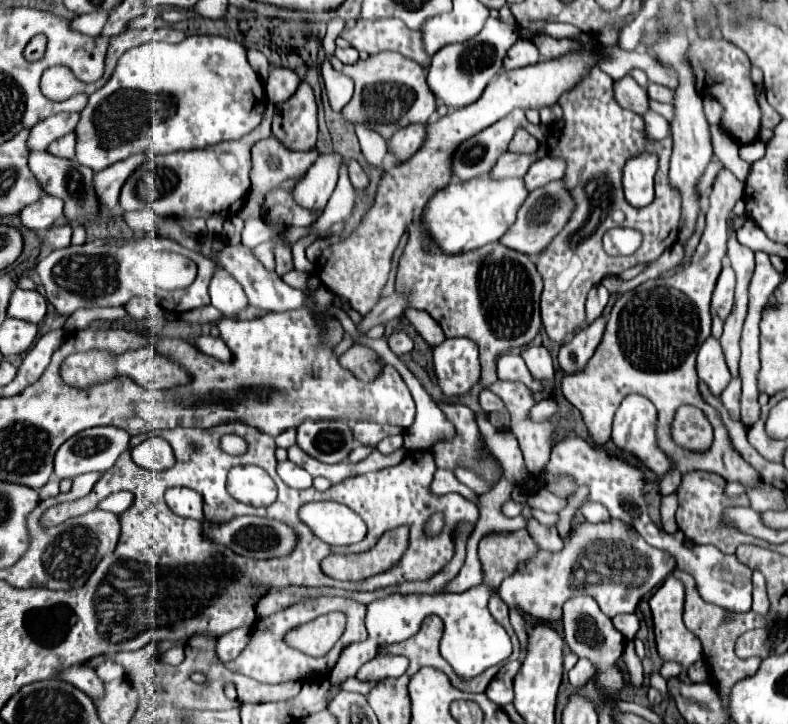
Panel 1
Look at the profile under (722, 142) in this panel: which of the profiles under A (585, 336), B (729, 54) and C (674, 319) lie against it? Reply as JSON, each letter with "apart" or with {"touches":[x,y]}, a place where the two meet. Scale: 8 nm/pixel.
{"A":"apart","B":{"touches":[728,133]},"C":{"touches":[733,174]}}

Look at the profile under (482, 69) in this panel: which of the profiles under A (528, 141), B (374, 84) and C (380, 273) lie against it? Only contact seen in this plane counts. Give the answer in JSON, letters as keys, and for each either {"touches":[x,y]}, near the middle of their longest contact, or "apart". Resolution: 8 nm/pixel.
{"A":"apart","B":{"touches":[429,87]},"C":{"touches":[479,96]}}

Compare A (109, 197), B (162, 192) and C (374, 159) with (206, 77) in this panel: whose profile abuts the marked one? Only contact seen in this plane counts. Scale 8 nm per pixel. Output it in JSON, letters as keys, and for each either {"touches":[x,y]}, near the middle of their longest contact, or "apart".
{"A":{"touches":[123,159]},"B":{"touches":[216,143]},"C":"apart"}

